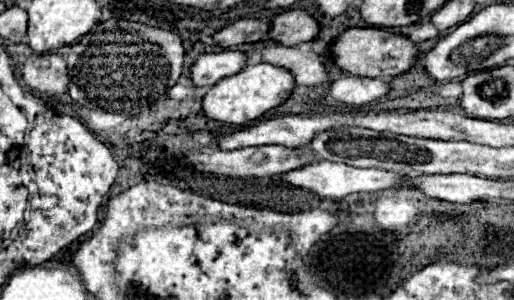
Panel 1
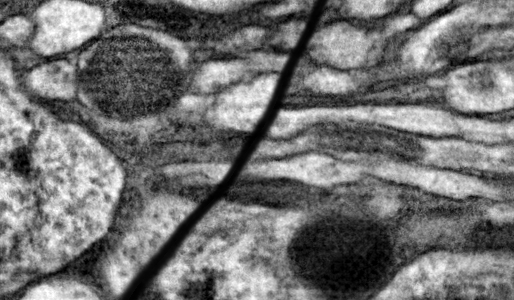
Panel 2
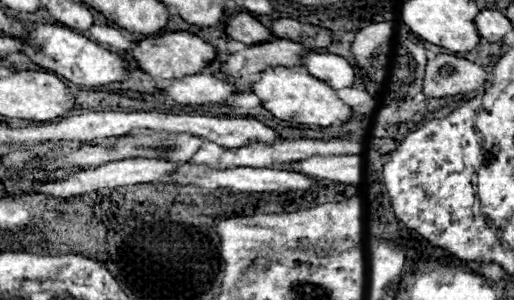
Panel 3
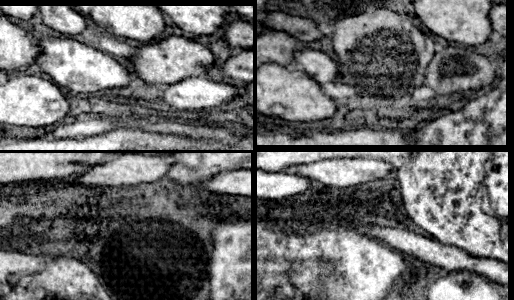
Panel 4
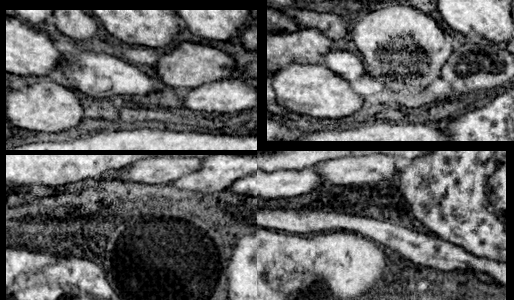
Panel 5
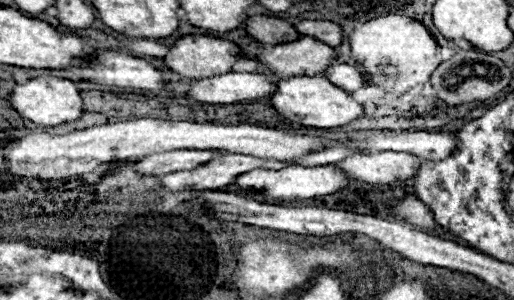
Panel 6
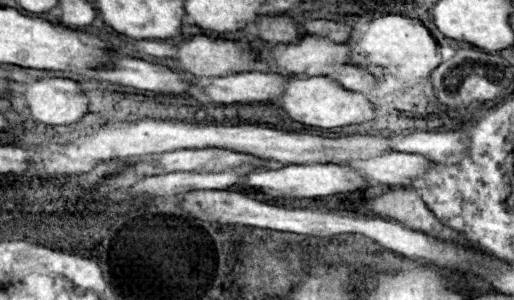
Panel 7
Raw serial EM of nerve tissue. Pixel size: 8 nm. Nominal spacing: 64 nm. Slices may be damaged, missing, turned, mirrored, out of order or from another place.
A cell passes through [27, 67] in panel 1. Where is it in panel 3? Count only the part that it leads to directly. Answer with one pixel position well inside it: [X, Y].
[447, 76]

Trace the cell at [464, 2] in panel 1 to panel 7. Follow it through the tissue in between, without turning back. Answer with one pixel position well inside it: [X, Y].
[78, 12]

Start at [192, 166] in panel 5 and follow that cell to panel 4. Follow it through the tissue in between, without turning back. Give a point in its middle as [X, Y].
[128, 170]

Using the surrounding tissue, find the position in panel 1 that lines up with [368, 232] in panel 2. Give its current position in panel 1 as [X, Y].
[379, 239]

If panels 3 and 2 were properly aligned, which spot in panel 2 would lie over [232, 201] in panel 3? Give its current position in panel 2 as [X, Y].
[279, 193]

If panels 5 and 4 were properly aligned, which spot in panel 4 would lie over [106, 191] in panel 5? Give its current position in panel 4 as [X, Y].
[95, 189]

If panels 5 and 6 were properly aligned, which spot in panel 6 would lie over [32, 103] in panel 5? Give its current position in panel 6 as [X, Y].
[27, 94]

